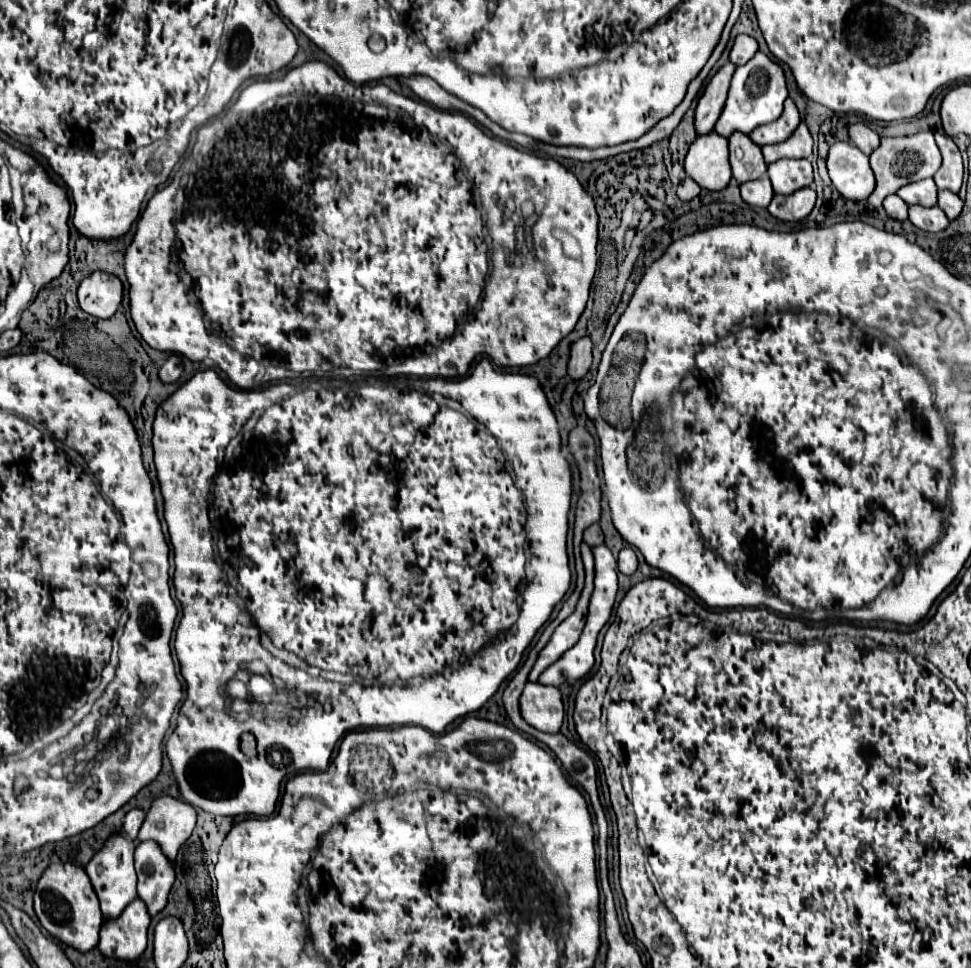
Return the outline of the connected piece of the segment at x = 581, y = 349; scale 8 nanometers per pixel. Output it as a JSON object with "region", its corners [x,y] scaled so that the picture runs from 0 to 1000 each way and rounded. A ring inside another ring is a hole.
{"region":[[[598,349],[590,355],[588,360],[588,370],[586,370],[586,376],[584,376],[584,386],[590,395],[596,395],[600,393],[600,388],[607,384],[609,380],[609,351],[607,349]]]}

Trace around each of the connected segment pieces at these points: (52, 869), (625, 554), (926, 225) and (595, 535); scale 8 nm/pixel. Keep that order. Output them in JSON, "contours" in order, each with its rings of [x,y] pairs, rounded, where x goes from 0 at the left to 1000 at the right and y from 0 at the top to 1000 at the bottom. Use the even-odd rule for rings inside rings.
{"contours":[[[[55,893],[42,905],[36,917],[36,944],[42,957],[61,973],[77,979],[79,983],[92,983],[102,973],[104,940],[98,919],[85,897],[75,893]]],[[[642,566],[637,572],[637,591],[650,595],[656,589],[656,574],[650,566]]],[[[936,213],[936,227],[942,236],[955,240],[967,240],[975,236],[975,223],[967,213],[953,215],[953,213]]],[[[609,541],[609,543],[600,550],[600,560],[605,560],[607,564],[617,564],[617,562],[621,562],[621,550],[619,550],[617,541]]]]}

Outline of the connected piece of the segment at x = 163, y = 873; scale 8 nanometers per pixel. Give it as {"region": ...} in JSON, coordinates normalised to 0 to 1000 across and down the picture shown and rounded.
{"region":[[[145,870],[139,876],[139,899],[143,907],[141,926],[149,932],[153,946],[160,948],[172,934],[180,909],[178,895],[160,870]]]}

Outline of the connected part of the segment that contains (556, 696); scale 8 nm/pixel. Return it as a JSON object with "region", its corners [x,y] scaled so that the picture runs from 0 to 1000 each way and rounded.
{"region":[[[543,705],[535,721],[539,744],[557,756],[576,756],[580,748],[578,715],[572,709]]]}

